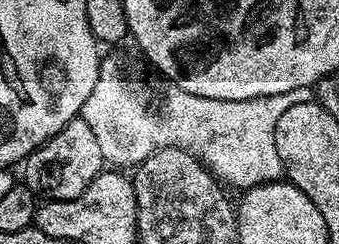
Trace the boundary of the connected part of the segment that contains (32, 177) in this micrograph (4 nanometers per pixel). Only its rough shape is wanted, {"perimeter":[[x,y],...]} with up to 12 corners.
{"perimeter":[[67,122],[23,162],[45,200],[79,198],[106,167],[87,122]]}

